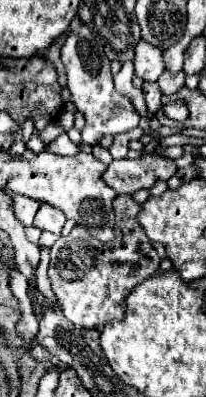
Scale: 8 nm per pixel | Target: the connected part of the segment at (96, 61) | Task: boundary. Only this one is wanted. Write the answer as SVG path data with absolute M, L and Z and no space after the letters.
M81 27L79 35L69 35L63 49L61 59L67 73L67 89L71 91L71 103L85 117L85 127L81 131L83 145L97 145L103 135L117 135L129 129L135 129L139 123L139 113L133 103L115 91L113 75L109 71L109 59L105 57L103 47L95 41L89 27Z

